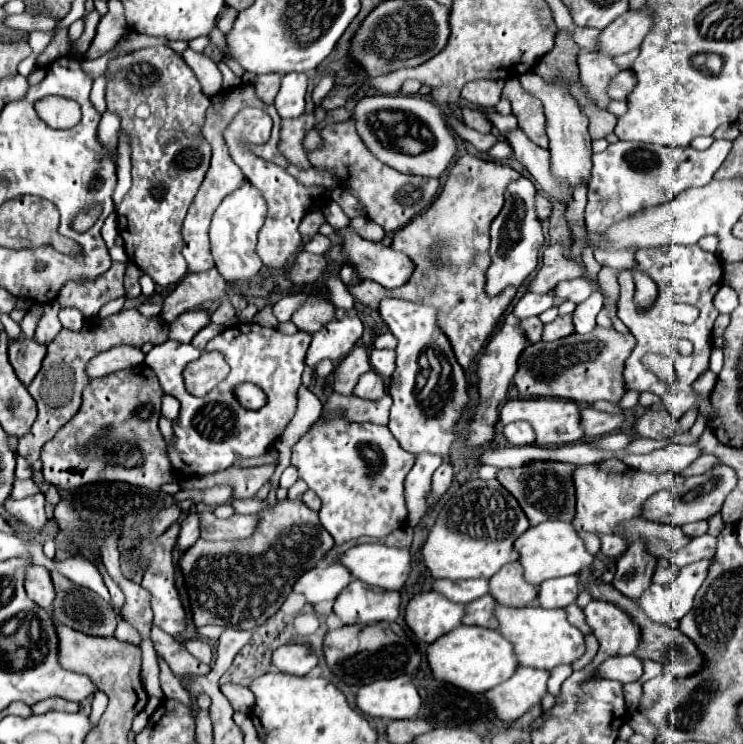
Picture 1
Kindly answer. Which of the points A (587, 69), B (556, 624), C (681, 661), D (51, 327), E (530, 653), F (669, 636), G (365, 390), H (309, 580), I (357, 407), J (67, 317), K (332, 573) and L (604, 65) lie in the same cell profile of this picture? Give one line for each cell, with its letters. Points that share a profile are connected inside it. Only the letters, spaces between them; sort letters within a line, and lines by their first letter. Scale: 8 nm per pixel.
A L
B E
C F
D
G
H K
I
J

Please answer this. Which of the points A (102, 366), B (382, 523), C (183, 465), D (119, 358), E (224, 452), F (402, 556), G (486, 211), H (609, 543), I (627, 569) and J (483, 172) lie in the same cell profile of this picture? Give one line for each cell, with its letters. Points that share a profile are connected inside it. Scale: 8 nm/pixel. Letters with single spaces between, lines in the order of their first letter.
A D
B
C E
F
G J
H
I

